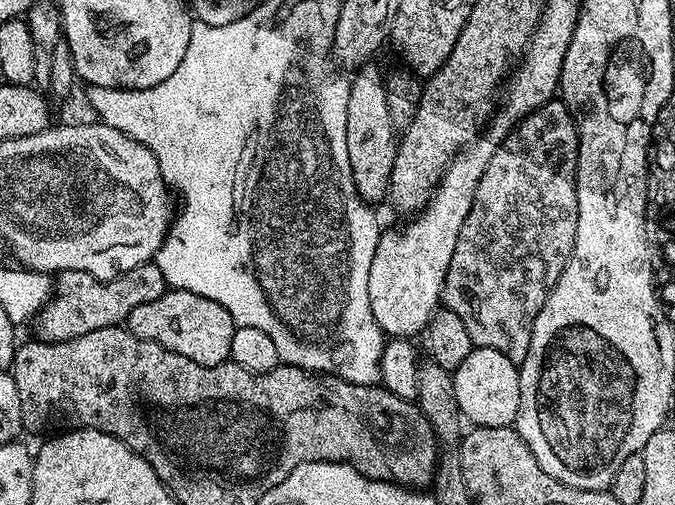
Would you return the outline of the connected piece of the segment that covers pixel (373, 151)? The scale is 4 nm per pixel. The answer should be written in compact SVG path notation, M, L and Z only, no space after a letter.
M367 62L351 73L346 102L346 154L350 157L350 170L357 193L365 201L387 193L392 183L392 167L398 143L397 131L390 122L390 109L386 106L388 92L384 88L385 73L376 62Z

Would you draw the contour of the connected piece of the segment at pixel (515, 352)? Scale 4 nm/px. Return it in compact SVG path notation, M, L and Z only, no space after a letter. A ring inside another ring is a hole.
M553 98L547 100L538 110L517 123L508 137L498 146L498 150L490 158L486 166L486 174L478 182L478 190L474 190L474 202L470 206L470 214L466 214L466 222L462 222L462 230L458 230L458 244L454 246L454 256L450 258L450 266L446 270L444 290L442 293L443 307L449 308L458 318L462 318L462 326L466 326L466 334L470 334L473 345L477 348L498 350L510 358L517 366L524 363L530 350L530 338L534 318L538 318L538 310L548 297L548 291L558 282L570 254L574 250L576 231L578 230L578 190L576 189L576 152L580 149L580 136L576 132L576 120L572 111L564 105L563 100Z

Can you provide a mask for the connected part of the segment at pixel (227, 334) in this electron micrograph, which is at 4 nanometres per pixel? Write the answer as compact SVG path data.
M174 288L165 290L161 296L154 298L154 302L134 306L128 315L126 327L130 334L158 342L158 346L174 350L174 354L182 354L182 358L190 358L190 362L218 367L231 357L232 339L238 326L230 318L226 306L218 306L218 302L202 298L202 294Z

